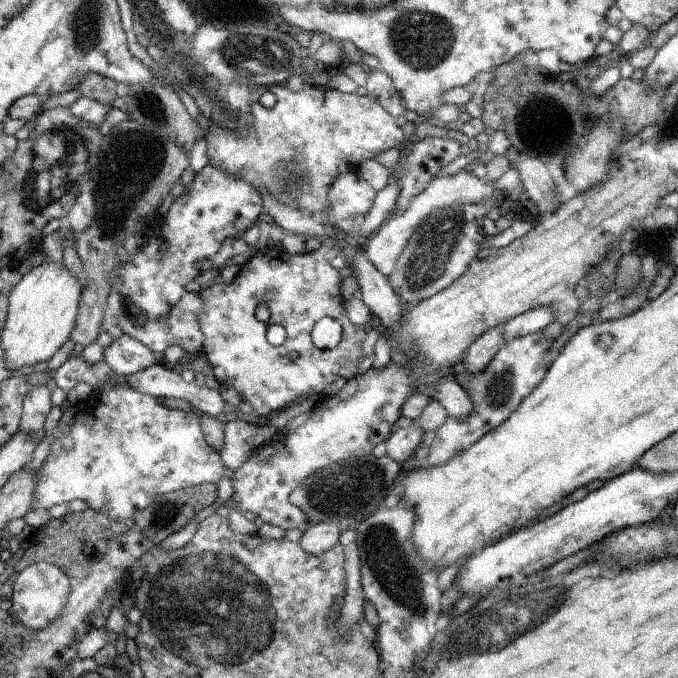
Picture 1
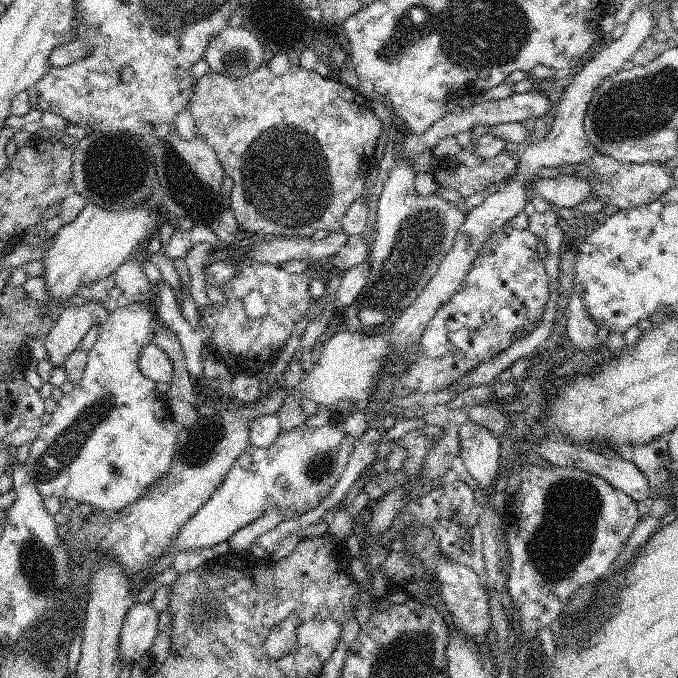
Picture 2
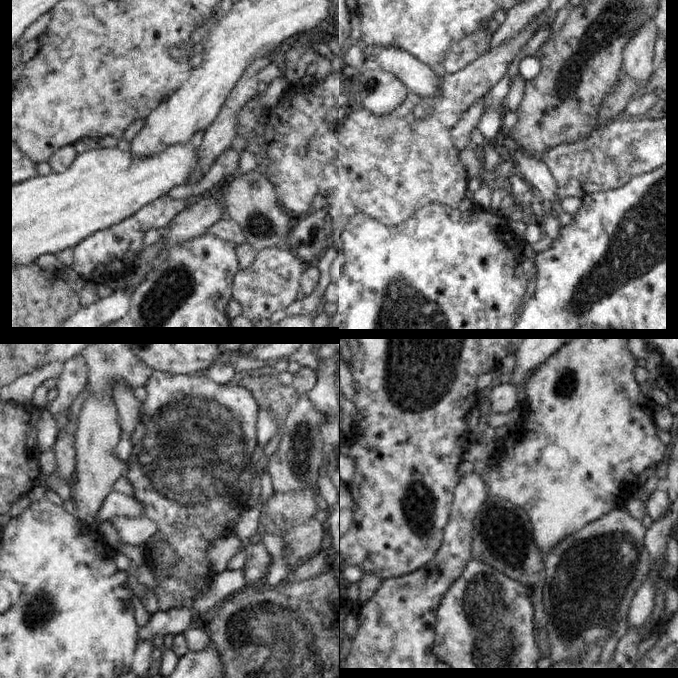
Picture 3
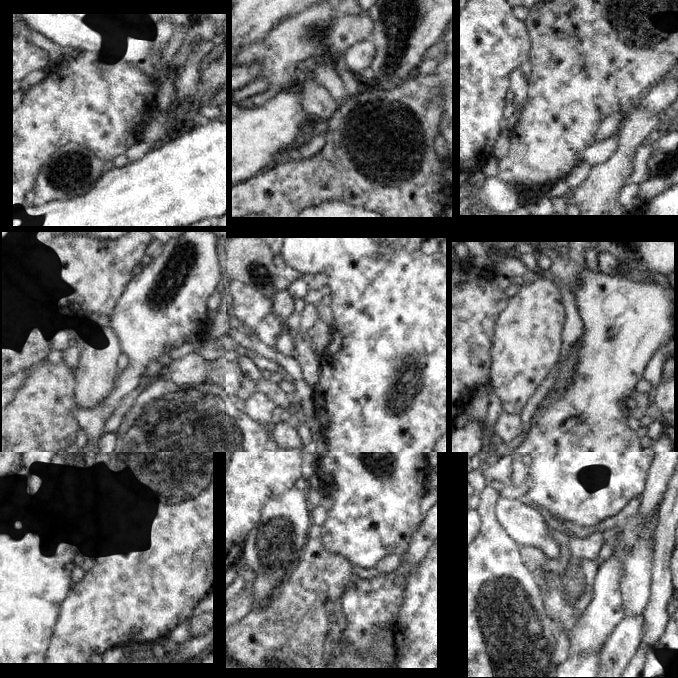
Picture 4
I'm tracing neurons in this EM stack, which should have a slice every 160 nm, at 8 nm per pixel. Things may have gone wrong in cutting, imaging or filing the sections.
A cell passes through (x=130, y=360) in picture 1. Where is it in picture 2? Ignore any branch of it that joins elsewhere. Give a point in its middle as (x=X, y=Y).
(x=155, y=364)

